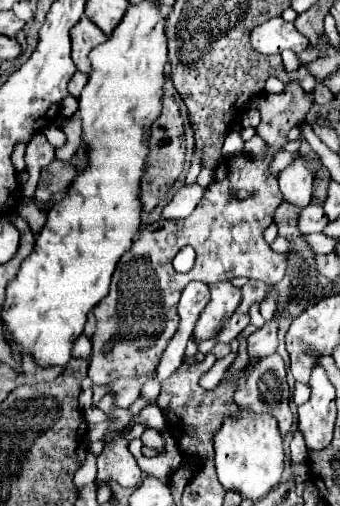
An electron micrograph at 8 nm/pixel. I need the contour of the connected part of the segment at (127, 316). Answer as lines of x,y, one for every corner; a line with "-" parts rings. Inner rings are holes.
288,83
286,91
280,95
262,95
262,99
258,99
262,121
256,133
266,141
266,151
262,155
240,151
222,157
214,171
214,181
204,189
190,217
162,219
146,225
136,235
132,247
122,255
112,275
108,297
94,307
96,333
92,337
88,369
88,377
94,385
110,385
118,377
142,377
158,367
162,351
178,329
176,305
190,281
211,285
232,281
234,277
248,277
276,285
286,275
288,255
274,253
262,237
264,229
274,221
276,205
282,203
278,175
270,171
270,163
288,143
288,131
304,121
310,105
310,95
298,83
-
232,189
246,189
250,195
236,201
230,199
-
186,245
194,247
196,263
188,273
176,273
172,259

